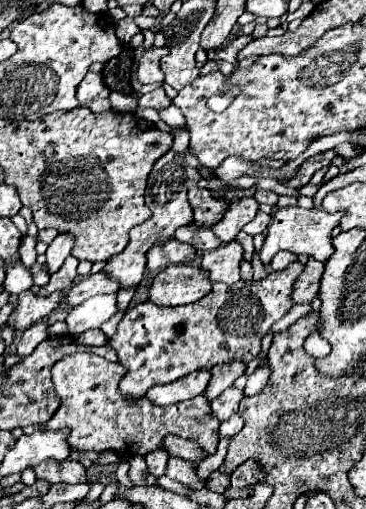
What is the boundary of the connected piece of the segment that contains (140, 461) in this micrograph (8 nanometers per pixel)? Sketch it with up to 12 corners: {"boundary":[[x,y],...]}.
{"boundary":[[132,456],[130,480],[144,484],[142,474],[146,472],[144,456]]}

